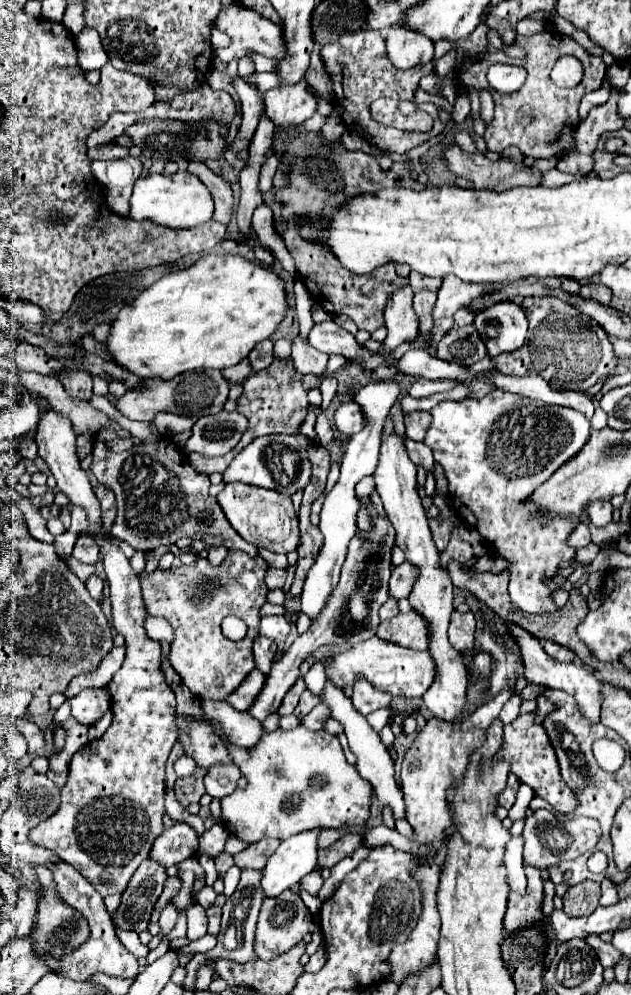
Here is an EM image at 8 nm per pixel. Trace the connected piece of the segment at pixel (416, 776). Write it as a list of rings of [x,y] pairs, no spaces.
[[[506,691],[506,695],[501,692],[460,723],[446,723],[438,717],[428,719],[422,733],[414,739],[414,743],[406,751],[400,785],[404,791],[406,821],[414,827],[418,843],[432,843],[434,849],[440,849],[444,841],[444,831],[454,823],[446,791],[462,783],[464,771],[470,763],[470,755],[486,741],[486,731],[490,723],[498,719],[500,709],[510,695],[512,691]]]

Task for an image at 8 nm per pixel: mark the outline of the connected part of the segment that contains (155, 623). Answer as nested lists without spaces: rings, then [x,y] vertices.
[[[150,617],[146,621],[146,631],[156,641],[168,641],[168,643],[172,643],[172,639],[174,639],[174,629],[162,617]]]

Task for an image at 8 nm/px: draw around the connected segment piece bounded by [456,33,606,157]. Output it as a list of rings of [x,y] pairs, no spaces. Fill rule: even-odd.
[[[536,33],[530,37],[518,35],[514,45],[518,45],[526,51],[526,55],[522,59],[508,57],[502,49],[498,49],[496,53],[490,53],[484,59],[478,57],[476,61],[472,61],[468,69],[456,71],[456,83],[460,85],[458,89],[462,89],[466,95],[470,95],[472,91],[478,91],[478,93],[488,91],[494,97],[494,119],[486,125],[486,131],[484,131],[488,151],[504,151],[506,147],[514,145],[526,157],[562,157],[562,155],[576,153],[576,151],[570,151],[570,143],[574,143],[574,131],[580,125],[580,121],[578,121],[580,99],[586,91],[600,87],[602,77],[606,75],[606,65],[602,63],[600,57],[590,57],[568,35],[562,35],[562,37],[560,35],[542,35],[542,33]],[[560,55],[574,55],[580,59],[580,63],[584,67],[582,83],[578,83],[572,89],[556,87],[550,79],[550,69],[552,69],[556,57],[560,57]],[[492,63],[522,65],[528,71],[524,87],[520,87],[516,93],[510,93],[510,95],[502,95],[498,91],[490,89],[490,85],[486,81],[486,71]]]

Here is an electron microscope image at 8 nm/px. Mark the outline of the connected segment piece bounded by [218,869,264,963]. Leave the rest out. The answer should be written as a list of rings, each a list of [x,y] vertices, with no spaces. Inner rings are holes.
[[[254,869],[242,871],[240,883],[238,883],[234,895],[222,907],[222,929],[218,935],[218,943],[222,943],[224,931],[230,925],[242,927],[242,945],[236,947],[234,951],[230,951],[232,957],[226,955],[226,959],[232,959],[236,963],[248,963],[248,961],[258,959],[258,955],[254,951],[254,931],[256,931],[258,911],[264,901],[260,881],[262,881],[262,871],[254,871]]]

